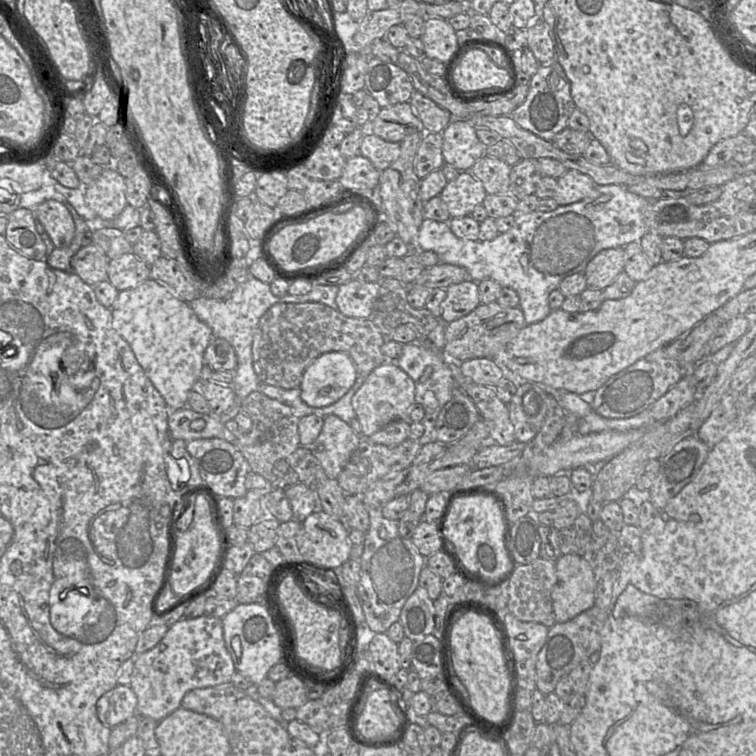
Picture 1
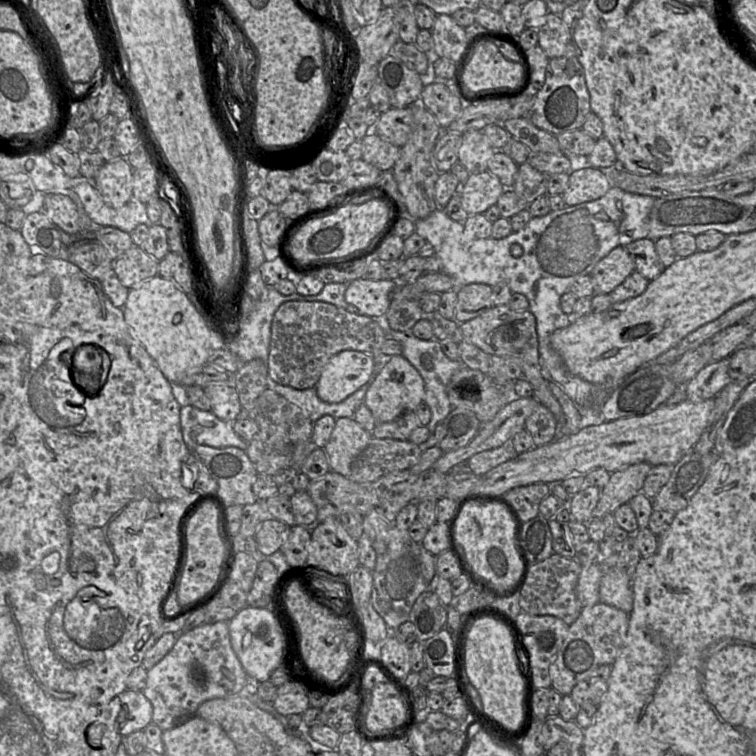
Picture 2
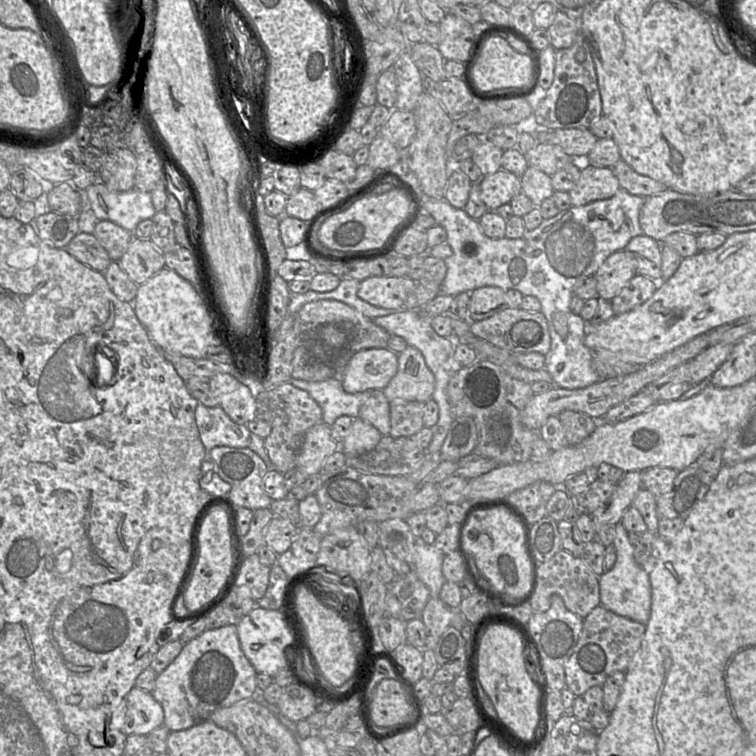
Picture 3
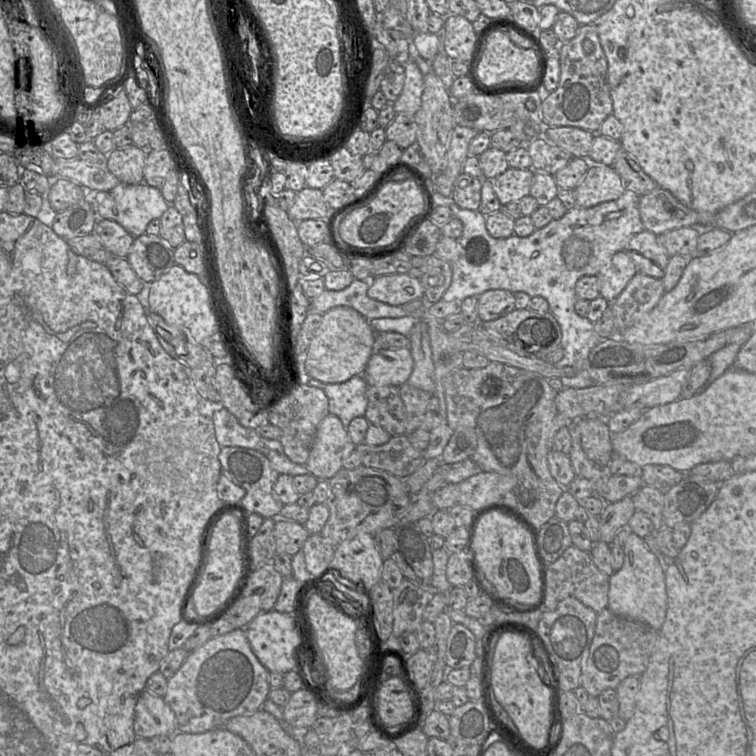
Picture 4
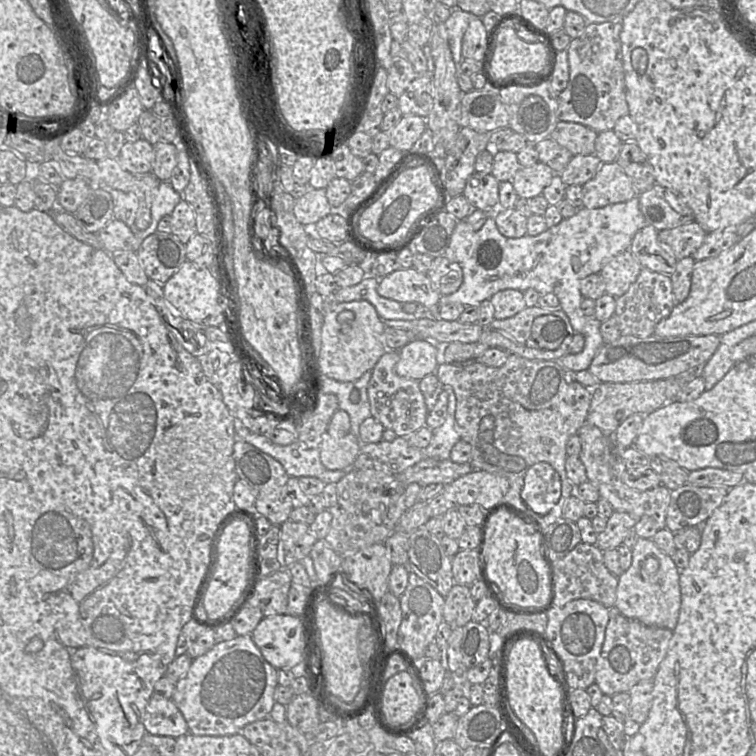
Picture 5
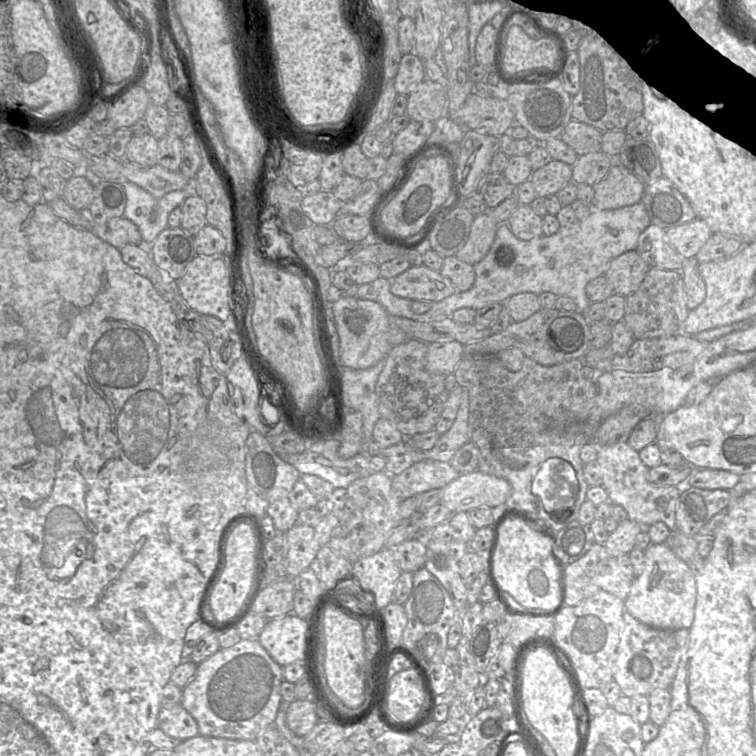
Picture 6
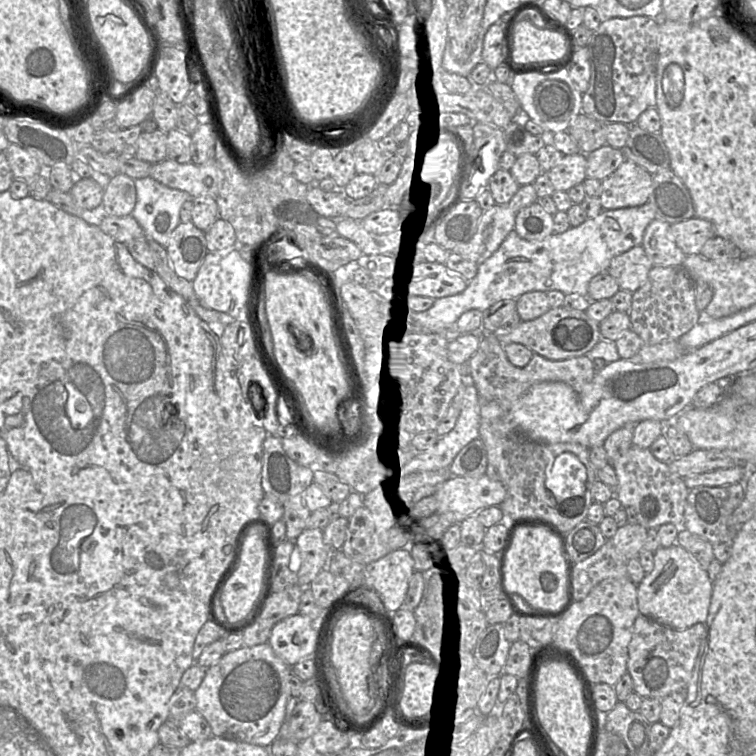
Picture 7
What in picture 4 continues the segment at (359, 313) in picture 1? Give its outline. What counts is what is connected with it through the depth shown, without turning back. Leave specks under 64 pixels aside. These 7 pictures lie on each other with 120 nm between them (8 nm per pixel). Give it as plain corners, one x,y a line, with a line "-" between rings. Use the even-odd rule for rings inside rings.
394,273
374,277
369,281
367,295
374,300
399,306
424,297
420,279
409,273

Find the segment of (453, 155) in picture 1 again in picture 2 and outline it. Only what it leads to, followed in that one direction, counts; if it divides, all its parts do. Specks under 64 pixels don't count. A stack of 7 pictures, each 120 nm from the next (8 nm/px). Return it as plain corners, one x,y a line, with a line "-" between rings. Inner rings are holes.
468,131
462,135
458,161
470,174
480,173
487,170
488,162
495,151
482,131

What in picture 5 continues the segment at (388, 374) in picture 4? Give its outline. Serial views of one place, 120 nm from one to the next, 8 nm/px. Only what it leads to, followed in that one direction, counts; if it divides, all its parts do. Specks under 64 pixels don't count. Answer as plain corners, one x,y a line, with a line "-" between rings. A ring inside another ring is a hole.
414,338
399,350
399,361
395,371
399,376
421,380
435,373
439,365
439,350
441,345
420,338

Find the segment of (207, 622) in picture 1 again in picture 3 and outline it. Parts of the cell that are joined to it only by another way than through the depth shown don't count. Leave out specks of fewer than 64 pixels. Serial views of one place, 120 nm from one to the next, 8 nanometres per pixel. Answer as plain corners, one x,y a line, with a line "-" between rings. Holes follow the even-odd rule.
236,624
203,632
184,645
175,660
156,677
152,696
164,711
163,725
169,731
188,729
220,708
257,695
257,672
244,655

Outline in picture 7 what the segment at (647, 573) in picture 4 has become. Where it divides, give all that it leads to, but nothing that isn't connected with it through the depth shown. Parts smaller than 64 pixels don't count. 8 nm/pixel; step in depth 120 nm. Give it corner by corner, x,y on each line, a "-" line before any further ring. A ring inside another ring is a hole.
676,543
654,552
654,568
637,585
637,602
641,615
675,630
705,623
709,614
713,581
697,560

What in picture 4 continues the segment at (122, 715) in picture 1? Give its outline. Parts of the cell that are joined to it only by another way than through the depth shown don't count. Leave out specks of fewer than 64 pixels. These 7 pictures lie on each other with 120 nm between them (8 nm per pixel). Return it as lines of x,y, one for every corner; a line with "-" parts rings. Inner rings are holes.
148,690
140,694
135,706
134,732
136,737
145,739
177,733
175,714
164,697

